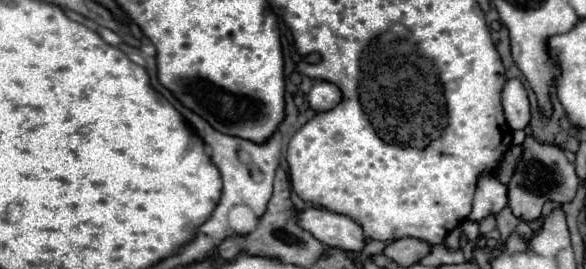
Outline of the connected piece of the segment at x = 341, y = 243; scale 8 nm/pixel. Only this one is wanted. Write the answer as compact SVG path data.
M303 208L295 212L297 212L297 224L301 224L301 228L305 228L309 234L321 240L325 246L353 252L363 250L365 240L363 230L351 218L323 208Z

